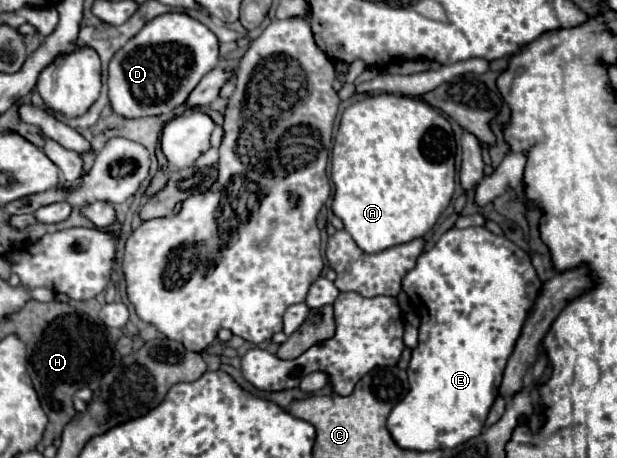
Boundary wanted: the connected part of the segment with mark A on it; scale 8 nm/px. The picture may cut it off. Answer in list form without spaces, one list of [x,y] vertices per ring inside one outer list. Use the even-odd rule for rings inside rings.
[[[388,93],[356,101],[342,113],[332,147],[332,211],[344,221],[344,229],[364,253],[380,253],[422,237],[434,227],[454,195],[454,157],[456,139],[452,125],[424,101]]]

